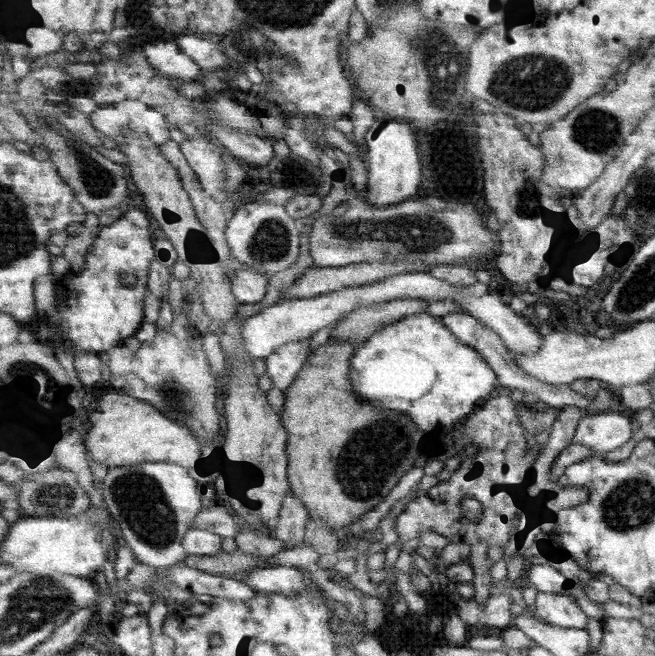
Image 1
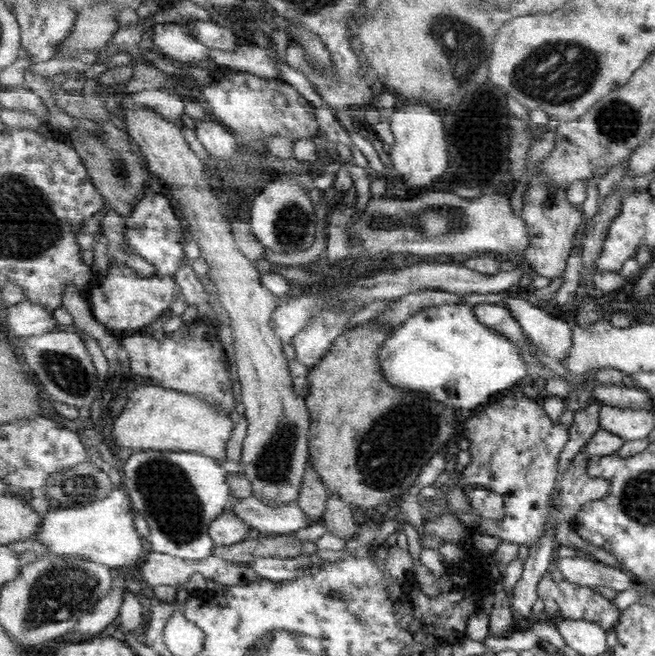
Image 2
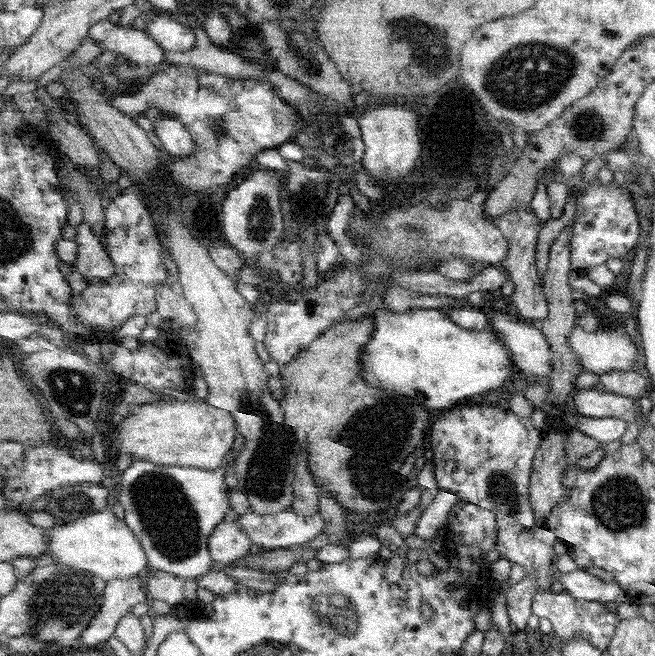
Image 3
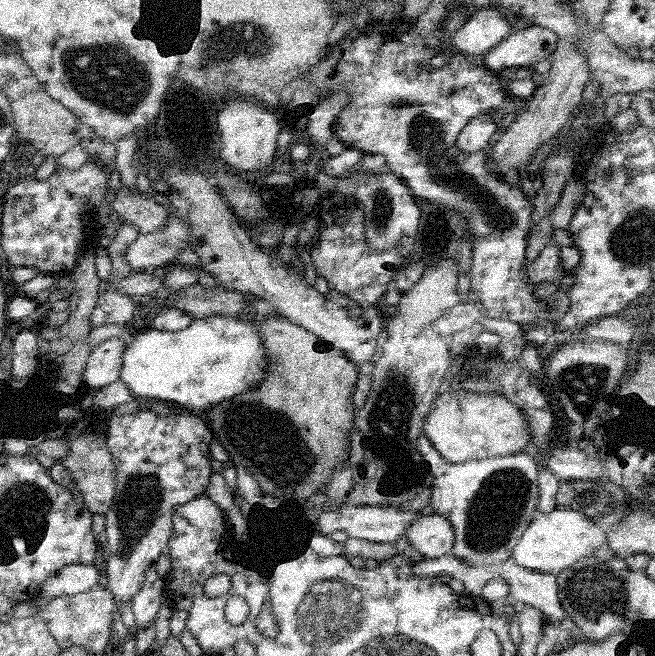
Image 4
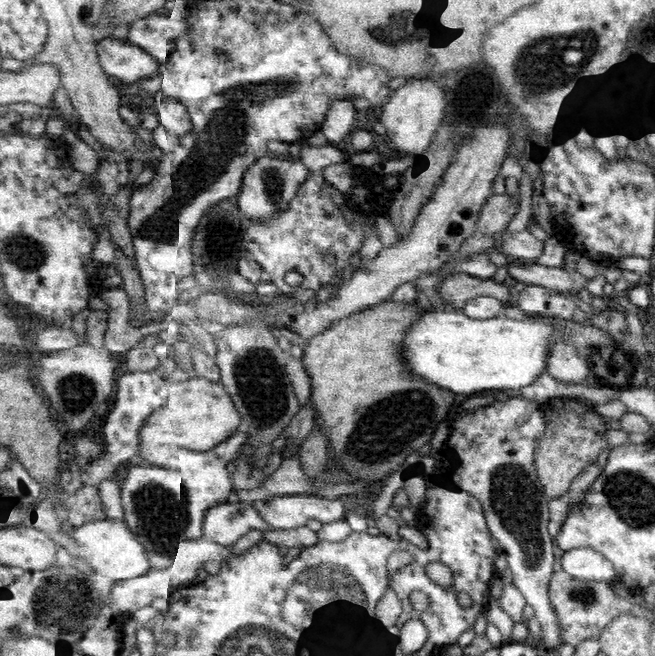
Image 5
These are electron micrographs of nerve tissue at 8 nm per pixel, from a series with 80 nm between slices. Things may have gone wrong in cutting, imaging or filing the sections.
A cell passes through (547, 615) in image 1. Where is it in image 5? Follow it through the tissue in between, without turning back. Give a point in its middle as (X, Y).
(585, 609)

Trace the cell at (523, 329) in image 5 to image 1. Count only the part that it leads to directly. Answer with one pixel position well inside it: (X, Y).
(417, 368)

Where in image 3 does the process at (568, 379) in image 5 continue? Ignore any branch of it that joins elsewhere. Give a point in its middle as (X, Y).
(531, 352)

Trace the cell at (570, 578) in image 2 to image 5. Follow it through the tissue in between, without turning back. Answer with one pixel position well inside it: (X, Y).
(584, 564)

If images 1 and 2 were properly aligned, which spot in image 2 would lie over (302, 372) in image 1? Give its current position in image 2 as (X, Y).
(322, 362)

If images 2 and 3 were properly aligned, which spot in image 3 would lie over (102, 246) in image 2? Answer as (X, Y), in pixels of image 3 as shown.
(70, 252)

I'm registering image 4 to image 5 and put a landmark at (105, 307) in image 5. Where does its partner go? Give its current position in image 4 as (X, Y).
(548, 296)

